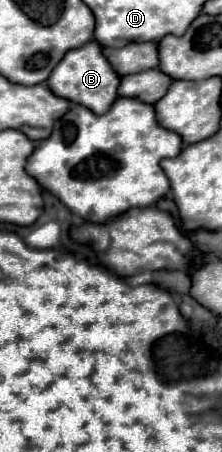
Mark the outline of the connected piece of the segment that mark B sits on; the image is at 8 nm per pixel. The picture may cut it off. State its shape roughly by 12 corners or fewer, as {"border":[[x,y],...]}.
{"border":[[96,41],[68,51],[46,87],[96,115],[120,77]]}

